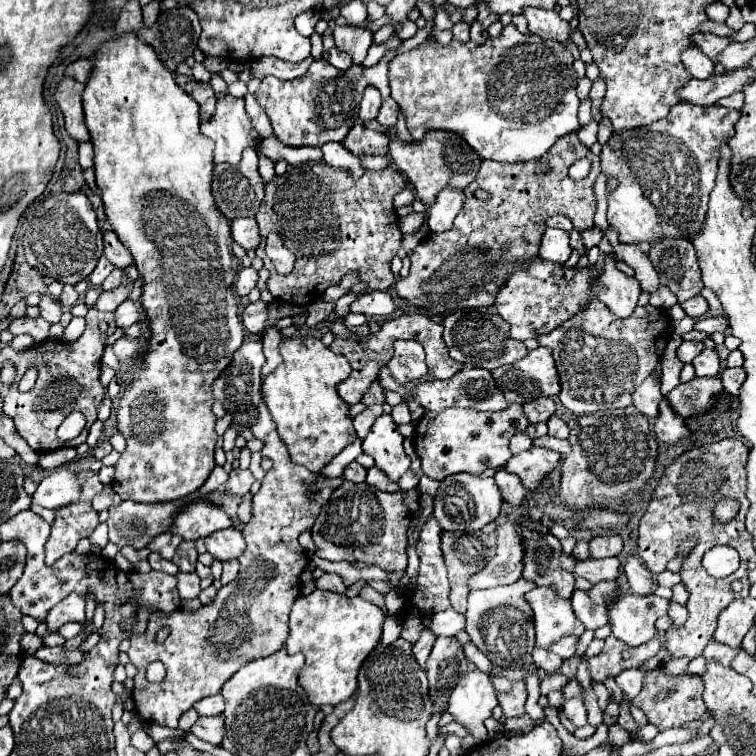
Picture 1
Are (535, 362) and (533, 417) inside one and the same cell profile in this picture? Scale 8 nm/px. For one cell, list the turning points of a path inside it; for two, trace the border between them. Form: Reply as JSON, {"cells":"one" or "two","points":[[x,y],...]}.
{"cells":"two","points":[[522,406],[528,404],[529,402],[539,400],[540,397],[551,397],[557,399]]}

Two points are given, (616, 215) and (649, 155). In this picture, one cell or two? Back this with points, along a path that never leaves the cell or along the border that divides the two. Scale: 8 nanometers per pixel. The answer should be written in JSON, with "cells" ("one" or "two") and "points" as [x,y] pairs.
{"cells":"one","points":[[634,185]]}

